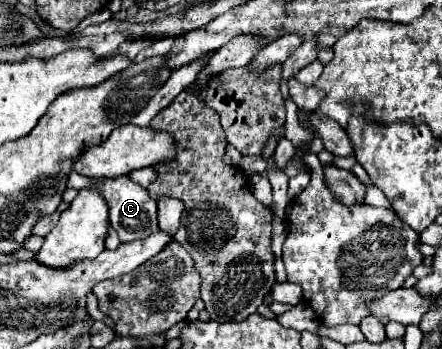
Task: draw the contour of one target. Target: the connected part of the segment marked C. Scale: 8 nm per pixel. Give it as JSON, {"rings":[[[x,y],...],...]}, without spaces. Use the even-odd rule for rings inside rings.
{"rings":[[[72,172],[68,176],[68,188],[84,188],[86,184],[98,184],[98,188],[102,190],[106,202],[110,204],[110,222],[112,222],[112,228],[118,232],[120,236],[120,242],[130,242],[130,240],[138,240],[138,238],[144,238],[144,236],[150,236],[150,234],[156,234],[160,228],[158,228],[158,210],[156,210],[156,202],[148,196],[148,192],[132,182],[128,176],[120,176],[120,178],[112,178],[112,180],[96,180],[96,178],[84,178],[82,174],[76,174]]]}

